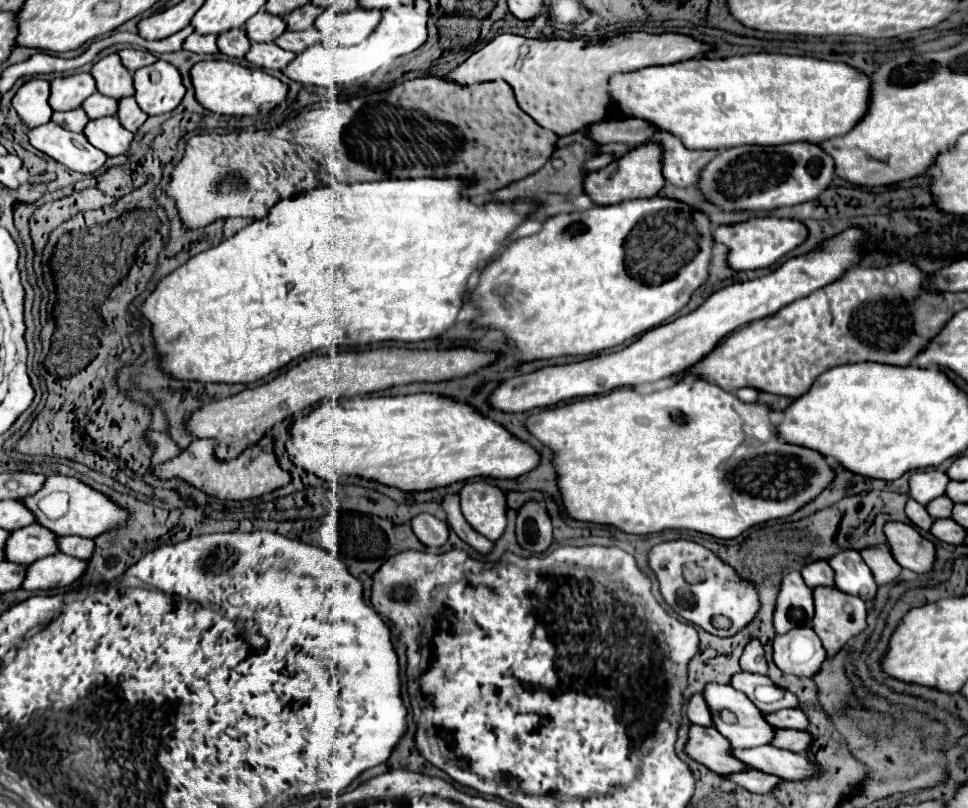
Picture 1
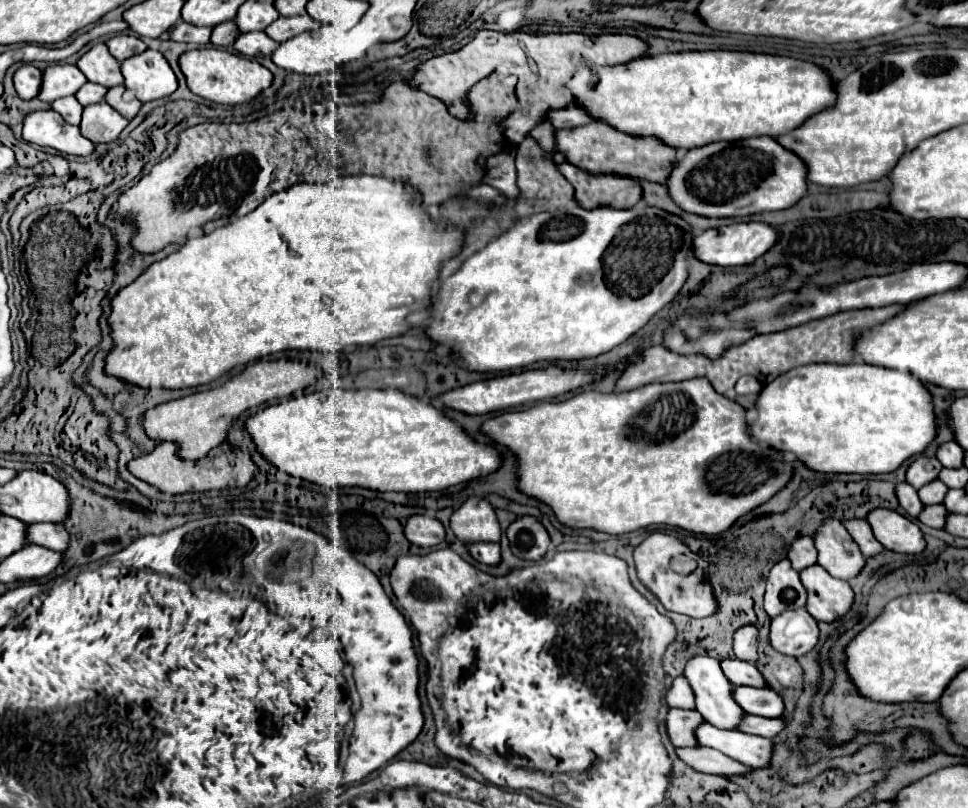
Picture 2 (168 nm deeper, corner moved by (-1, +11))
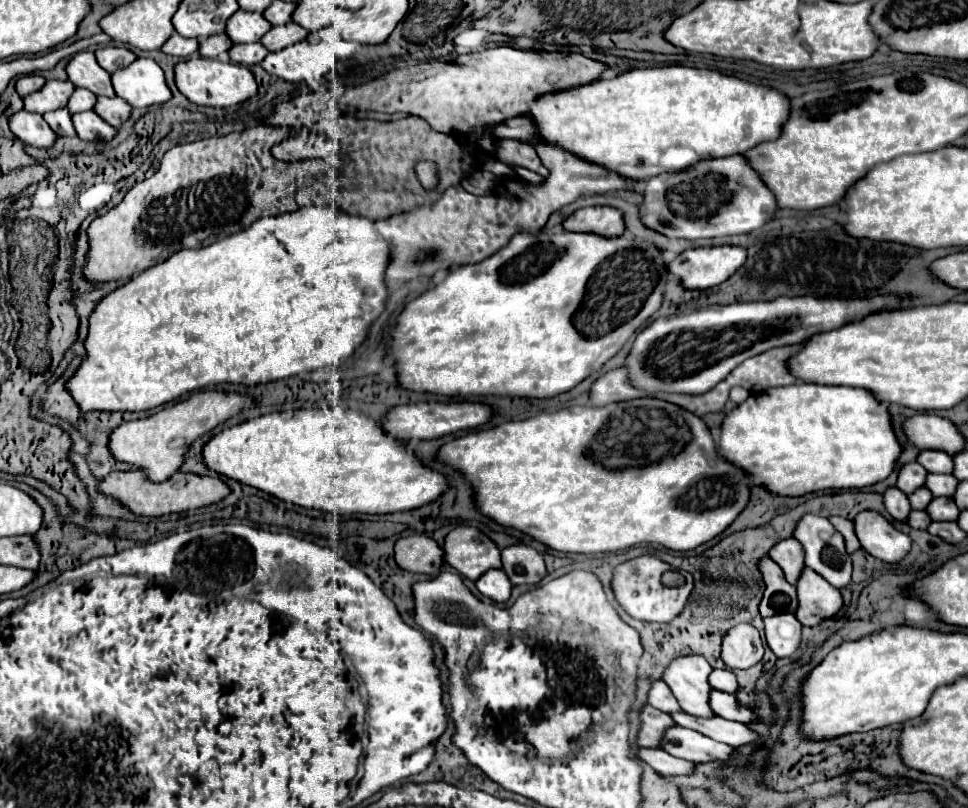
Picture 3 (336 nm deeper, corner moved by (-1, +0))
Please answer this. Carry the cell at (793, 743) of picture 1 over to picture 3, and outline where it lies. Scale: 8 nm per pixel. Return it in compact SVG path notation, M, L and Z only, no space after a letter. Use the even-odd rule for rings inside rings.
M675 712L671 714L673 720L683 726L683 728L691 728L691 730L697 730L717 742L725 742L725 744L731 744L733 748L739 748L739 746L747 746L747 744L753 744L759 740L759 734L753 732L751 728L747 728L745 724L741 722L731 722L731 720L725 720L721 716L713 716L713 718L697 718L697 716L689 716L685 712Z

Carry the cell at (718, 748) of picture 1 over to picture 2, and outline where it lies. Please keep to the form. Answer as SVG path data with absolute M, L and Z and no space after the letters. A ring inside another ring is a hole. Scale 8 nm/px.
M669 709L667 713L667 735L673 747L695 747L695 735L693 729L697 729L697 725L703 723L701 713L697 711L687 711L687 709Z

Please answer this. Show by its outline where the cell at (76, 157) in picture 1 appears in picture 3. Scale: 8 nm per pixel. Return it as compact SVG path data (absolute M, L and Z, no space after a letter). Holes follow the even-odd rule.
M21 110L11 116L9 126L11 132L29 146L47 150L57 142L57 134L49 128L49 124L43 120L41 114L31 114L27 110Z

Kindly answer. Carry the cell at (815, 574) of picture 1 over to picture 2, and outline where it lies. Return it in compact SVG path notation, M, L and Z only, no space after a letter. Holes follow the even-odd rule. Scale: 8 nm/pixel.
M797 537L797 541L793 541L793 545L789 545L787 557L789 557L795 571L801 571L801 569L817 563L817 551L813 545L813 539L811 537Z

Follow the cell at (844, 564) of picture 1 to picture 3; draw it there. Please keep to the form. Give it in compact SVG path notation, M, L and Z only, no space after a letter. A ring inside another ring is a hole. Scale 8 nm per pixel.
M807 514L799 520L797 532L793 534L805 548L805 566L813 568L817 574L821 574L831 586L845 588L851 582L851 556L845 550L845 540L841 540L841 534L829 524L827 518Z

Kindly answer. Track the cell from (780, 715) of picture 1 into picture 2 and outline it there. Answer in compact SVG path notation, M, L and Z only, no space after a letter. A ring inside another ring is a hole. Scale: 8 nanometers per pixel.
M735 687L733 689L733 699L737 705L751 715L761 715L761 717L781 717L785 707L783 699L773 691L773 689L755 689L755 687Z

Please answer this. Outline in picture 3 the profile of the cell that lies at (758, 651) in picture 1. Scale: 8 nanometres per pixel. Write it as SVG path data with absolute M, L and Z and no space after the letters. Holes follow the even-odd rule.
M749 624L733 626L723 640L721 658L727 668L751 668L763 658L763 644L757 628Z

